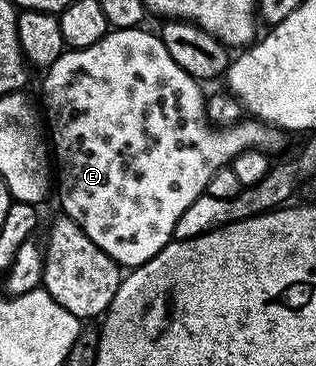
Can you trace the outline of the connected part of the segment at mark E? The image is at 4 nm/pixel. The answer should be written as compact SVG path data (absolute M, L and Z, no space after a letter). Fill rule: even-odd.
M142 26L115 28L92 46L64 50L60 58L56 58L56 62L52 62L52 66L45 69L43 76L46 77L42 80L42 100L40 99L41 107L44 109L44 120L48 125L48 140L52 145L52 156L56 161L56 196L58 192L58 200L62 203L61 211L77 222L80 230L84 230L84 234L88 234L88 238L92 238L92 242L96 242L96 246L100 246L100 250L108 254L108 258L112 258L126 270L138 268L144 262L148 262L153 256L160 254L160 250L164 250L166 244L175 239L174 231L180 214L184 214L184 210L188 210L188 206L192 206L196 198L207 195L209 188L206 187L217 178L218 171L225 164L226 167L233 165L236 154L244 154L244 150L253 148L267 154L275 154L274 152L281 150L282 136L284 137L283 129L253 118L243 118L237 124L225 126L211 124L206 119L203 85L193 80L184 70L180 70L176 62L172 62L172 54L164 50L161 35L154 33L153 36L144 29L145 27Z

